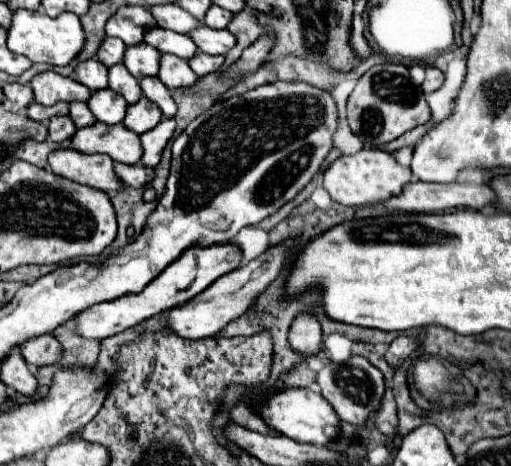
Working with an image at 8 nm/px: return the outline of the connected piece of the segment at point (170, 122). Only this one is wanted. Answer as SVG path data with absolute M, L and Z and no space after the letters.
M162 118L158 122L158 126L154 126L152 130L148 130L146 134L140 136L140 142L142 142L142 148L144 148L144 154L142 154L140 162L144 166L154 168L160 162L162 150L166 146L166 142L172 138L174 128L176 128L174 118Z

